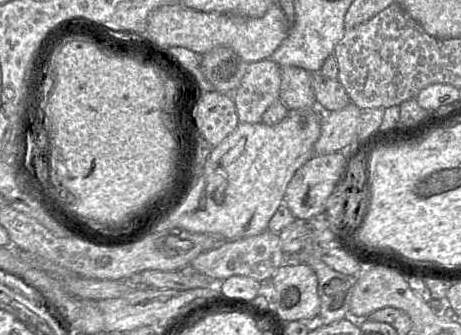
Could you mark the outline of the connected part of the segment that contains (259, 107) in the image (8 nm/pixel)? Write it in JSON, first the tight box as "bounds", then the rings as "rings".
{"bounds":[233,59,281,123],"rings":[[[271,59],[248,64],[239,87],[233,92],[239,122],[259,123],[269,106],[279,99],[281,67]]]}

